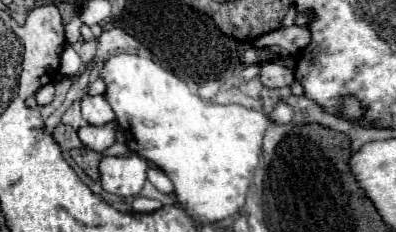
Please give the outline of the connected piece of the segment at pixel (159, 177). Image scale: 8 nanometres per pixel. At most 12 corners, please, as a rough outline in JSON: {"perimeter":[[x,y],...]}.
{"perimeter":[[149,168],[147,178],[157,190],[171,194],[173,184],[159,168]]}

